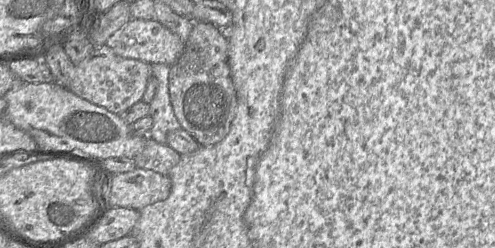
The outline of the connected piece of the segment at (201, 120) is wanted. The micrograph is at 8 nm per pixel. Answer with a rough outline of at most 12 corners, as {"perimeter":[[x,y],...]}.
{"perimeter":[[194,21],[169,72],[182,129],[228,134],[237,94],[222,30]]}

